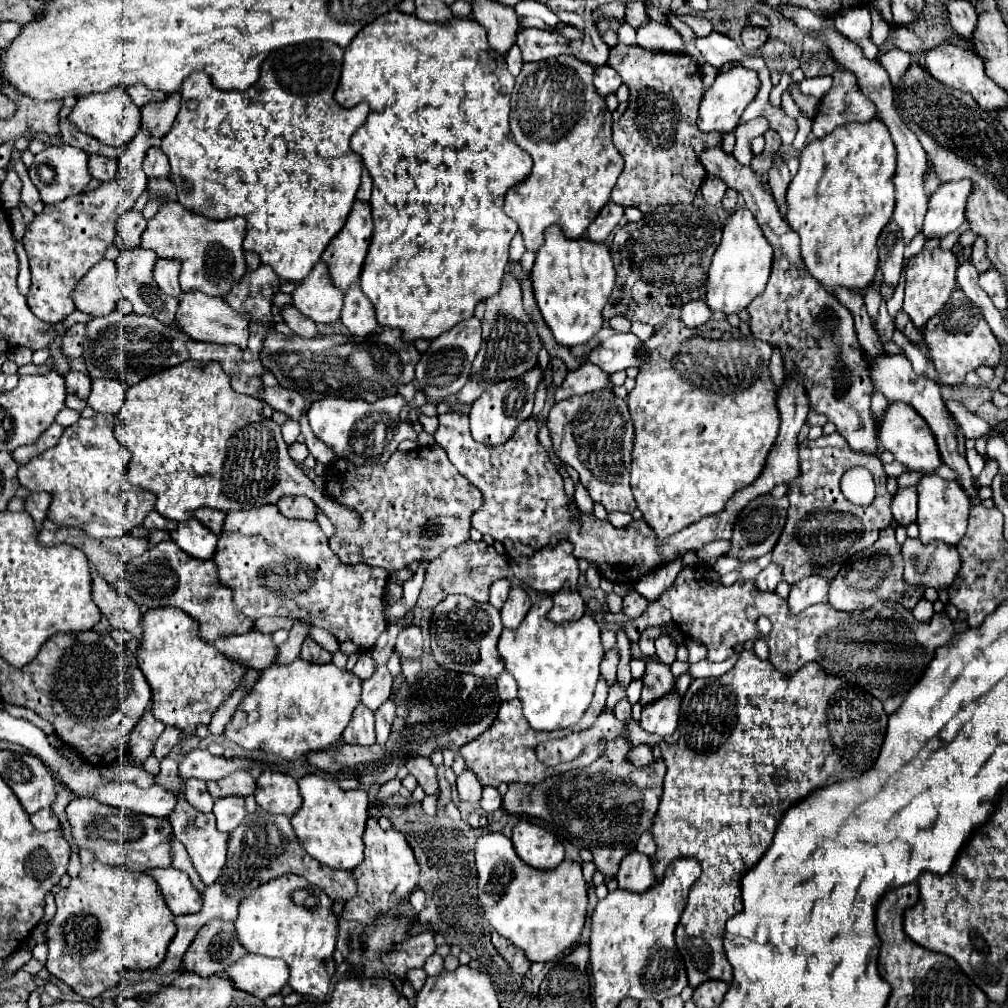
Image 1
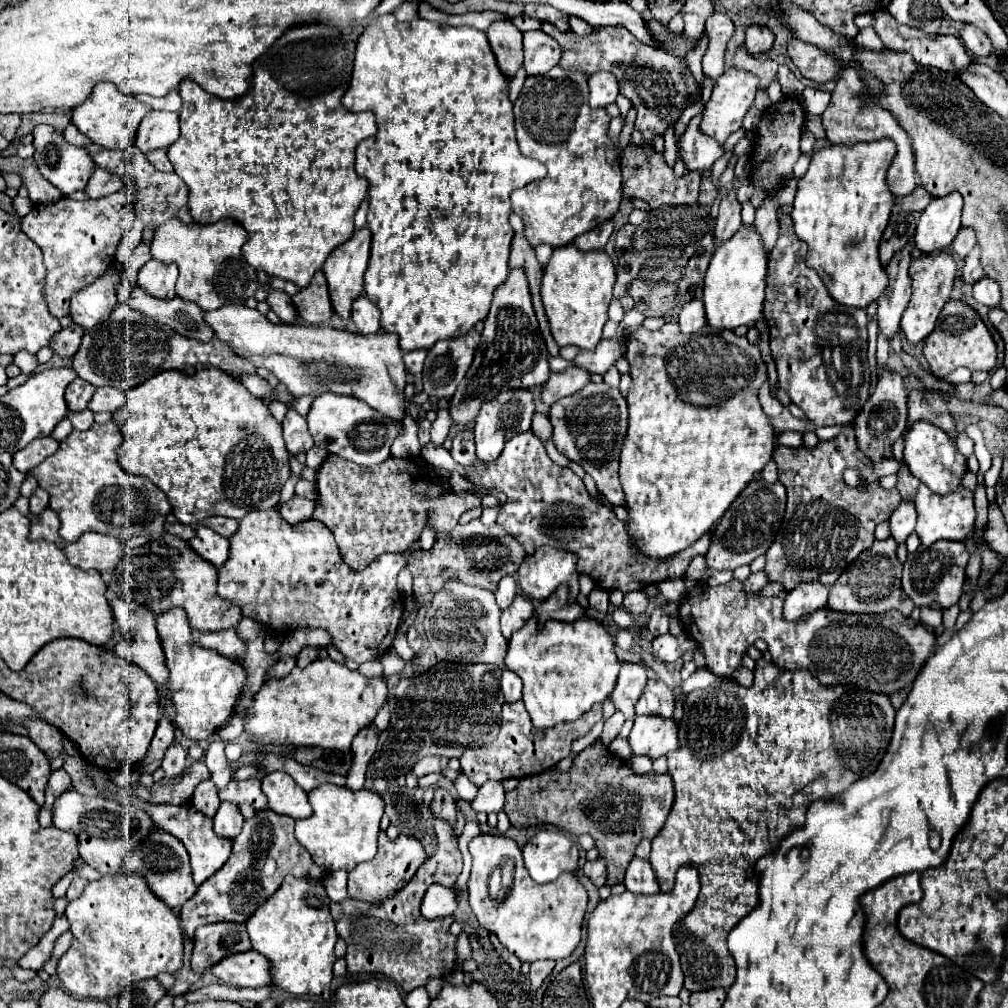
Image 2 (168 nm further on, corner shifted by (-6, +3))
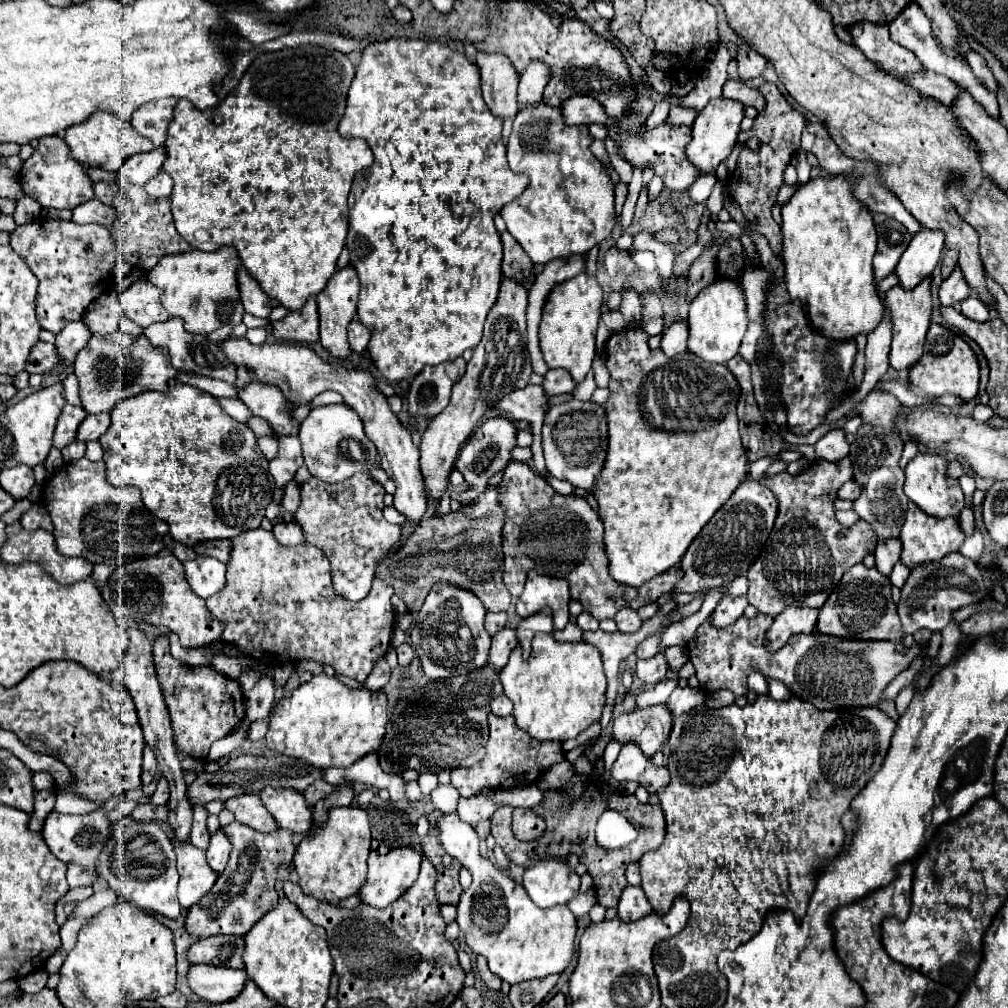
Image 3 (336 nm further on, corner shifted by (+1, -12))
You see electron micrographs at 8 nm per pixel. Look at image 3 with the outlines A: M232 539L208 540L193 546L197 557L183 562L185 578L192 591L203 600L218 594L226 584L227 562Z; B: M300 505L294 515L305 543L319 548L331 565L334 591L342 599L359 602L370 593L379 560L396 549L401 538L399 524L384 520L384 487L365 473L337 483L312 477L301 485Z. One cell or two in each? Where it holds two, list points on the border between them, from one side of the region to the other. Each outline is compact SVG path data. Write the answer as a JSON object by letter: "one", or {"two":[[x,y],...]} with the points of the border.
{"A":{"two":[[197,556],[216,557],[226,565]]},"B":"one"}

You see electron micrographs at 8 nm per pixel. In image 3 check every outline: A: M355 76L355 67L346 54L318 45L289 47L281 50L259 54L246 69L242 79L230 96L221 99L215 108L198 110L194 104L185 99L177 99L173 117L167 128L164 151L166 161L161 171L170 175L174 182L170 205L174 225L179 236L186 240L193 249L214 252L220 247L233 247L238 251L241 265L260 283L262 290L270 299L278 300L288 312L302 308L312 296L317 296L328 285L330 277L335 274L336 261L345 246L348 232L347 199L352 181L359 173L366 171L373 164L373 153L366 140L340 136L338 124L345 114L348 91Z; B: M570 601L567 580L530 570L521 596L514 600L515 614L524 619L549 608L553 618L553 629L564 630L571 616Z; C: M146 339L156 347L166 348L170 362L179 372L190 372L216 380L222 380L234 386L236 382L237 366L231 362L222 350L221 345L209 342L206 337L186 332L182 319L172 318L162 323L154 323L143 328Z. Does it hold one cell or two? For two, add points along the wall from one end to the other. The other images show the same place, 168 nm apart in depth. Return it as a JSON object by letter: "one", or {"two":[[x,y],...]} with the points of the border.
{"A":"one","B":"one","C":"one"}

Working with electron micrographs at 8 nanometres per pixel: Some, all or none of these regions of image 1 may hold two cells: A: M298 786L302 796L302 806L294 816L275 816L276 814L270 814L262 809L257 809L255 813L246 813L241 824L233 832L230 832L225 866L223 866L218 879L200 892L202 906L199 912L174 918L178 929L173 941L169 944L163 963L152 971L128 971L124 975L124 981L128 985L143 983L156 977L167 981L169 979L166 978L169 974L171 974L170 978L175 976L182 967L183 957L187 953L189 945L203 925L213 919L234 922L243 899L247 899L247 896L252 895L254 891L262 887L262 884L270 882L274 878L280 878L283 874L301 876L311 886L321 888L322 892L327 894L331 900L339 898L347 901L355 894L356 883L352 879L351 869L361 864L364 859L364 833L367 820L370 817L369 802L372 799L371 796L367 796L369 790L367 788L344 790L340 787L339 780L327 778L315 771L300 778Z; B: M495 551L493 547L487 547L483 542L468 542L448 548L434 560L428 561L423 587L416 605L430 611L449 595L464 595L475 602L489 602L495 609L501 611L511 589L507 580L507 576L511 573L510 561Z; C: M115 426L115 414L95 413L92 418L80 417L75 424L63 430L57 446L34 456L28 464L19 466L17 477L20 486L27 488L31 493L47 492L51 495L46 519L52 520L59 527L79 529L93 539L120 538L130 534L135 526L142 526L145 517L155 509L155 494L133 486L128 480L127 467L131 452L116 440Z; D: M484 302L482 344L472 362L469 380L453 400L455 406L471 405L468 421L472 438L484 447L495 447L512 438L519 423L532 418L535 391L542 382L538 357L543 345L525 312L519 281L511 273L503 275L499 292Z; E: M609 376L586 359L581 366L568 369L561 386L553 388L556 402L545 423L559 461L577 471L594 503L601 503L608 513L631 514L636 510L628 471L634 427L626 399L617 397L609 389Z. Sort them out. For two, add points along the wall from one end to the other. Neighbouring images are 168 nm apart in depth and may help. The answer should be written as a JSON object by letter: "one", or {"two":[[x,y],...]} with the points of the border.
{"A":{"two":[[290,817],[290,826],[294,831],[294,836],[308,854],[323,865],[350,871]]},"B":{"two":[[506,579],[504,577],[499,578],[488,588],[488,601]]},"C":"one","D":{"two":[[537,365],[518,378],[504,379],[500,382],[492,383],[472,405]]},"E":{"two":[[608,389],[571,395],[556,402]]}}

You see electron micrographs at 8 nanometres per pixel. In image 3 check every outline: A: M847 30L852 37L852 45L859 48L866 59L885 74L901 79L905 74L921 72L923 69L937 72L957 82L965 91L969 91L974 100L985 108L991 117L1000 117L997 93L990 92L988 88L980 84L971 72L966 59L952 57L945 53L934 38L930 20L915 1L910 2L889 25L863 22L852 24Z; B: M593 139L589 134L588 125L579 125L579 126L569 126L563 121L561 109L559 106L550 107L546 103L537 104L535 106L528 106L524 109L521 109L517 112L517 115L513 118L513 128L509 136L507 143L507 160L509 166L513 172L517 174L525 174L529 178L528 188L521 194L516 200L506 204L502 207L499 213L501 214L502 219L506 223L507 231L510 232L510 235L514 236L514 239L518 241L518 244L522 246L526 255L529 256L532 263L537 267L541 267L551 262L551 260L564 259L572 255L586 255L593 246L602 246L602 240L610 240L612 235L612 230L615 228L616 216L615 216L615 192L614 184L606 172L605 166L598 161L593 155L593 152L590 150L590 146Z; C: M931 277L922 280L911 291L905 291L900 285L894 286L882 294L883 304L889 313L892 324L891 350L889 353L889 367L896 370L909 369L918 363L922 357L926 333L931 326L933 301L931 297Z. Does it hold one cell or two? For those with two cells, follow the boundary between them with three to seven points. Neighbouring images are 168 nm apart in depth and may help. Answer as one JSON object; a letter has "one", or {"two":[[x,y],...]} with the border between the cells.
{"A":{"two":[[888,25],[889,35],[907,48],[923,68]]},"B":"one","C":"one"}

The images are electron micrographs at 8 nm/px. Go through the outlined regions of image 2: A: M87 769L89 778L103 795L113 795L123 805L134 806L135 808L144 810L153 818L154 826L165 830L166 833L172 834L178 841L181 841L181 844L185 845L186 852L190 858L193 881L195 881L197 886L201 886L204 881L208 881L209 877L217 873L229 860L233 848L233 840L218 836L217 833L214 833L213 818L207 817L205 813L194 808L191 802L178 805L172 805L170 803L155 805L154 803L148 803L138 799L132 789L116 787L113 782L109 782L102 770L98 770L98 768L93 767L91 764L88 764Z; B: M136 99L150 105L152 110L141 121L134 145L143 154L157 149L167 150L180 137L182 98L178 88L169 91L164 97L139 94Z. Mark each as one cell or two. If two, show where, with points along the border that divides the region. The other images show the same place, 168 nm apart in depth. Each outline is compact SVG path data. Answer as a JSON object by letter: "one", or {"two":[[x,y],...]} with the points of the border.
{"A":"one","B":{"two":[[152,110],[165,109],[179,112]]}}

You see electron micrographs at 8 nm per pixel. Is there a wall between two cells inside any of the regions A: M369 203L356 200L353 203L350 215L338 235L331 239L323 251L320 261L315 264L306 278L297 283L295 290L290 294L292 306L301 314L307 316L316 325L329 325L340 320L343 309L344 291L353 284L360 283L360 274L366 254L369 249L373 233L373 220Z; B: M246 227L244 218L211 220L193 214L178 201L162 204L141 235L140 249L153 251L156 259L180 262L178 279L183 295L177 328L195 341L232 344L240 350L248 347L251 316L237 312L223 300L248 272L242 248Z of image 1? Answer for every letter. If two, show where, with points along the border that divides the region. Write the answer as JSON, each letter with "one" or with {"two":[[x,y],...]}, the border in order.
{"A":{"two":[[320,261],[326,266],[330,281],[343,291]]},"B":{"two":[[183,294],[190,291],[199,291],[202,294],[222,297]]}}

